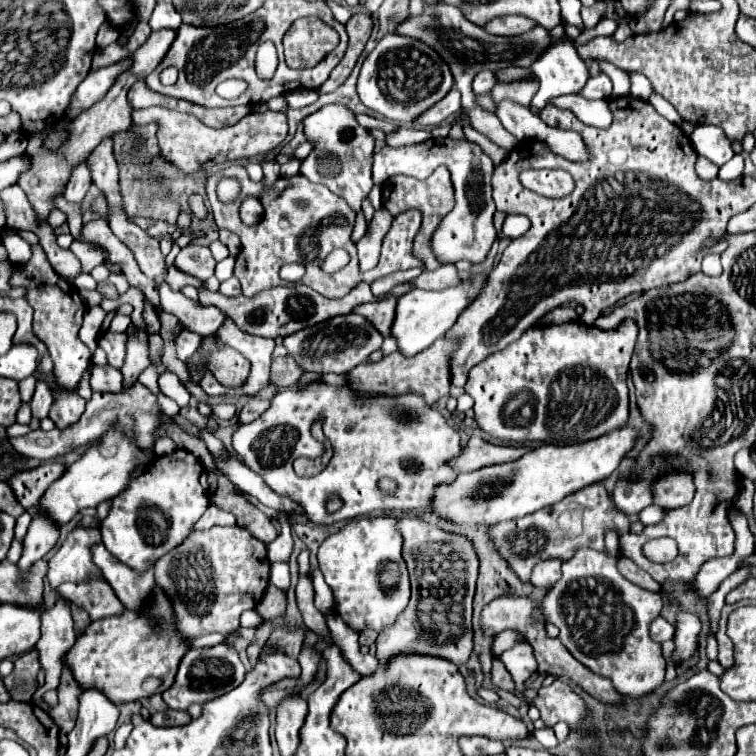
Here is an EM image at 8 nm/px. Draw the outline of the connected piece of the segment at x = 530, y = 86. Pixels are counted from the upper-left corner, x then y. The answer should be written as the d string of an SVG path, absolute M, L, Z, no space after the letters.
M534 79L534 81L512 81L510 85L496 83L496 87L492 89L492 99L494 99L494 103L498 103L502 99L510 99L510 101L516 101L520 105L530 105L536 91L538 91L538 79Z

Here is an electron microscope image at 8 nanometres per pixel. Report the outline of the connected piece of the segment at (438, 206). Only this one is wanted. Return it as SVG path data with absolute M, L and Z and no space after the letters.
M438 167L428 179L424 181L418 181L418 179L412 179L412 177L392 177L386 181L384 185L384 191L382 191L382 205L392 213L392 215L398 215L402 211L408 211L412 207L420 209L422 211L422 227L420 227L420 233L416 235L414 239L414 255L418 259L424 261L426 269L438 269L442 267L442 263L438 263L438 259L434 257L432 249L430 249L430 235L434 235L434 229L438 229L442 217L446 213L450 213L450 209L454 207L454 187L452 187L452 181L450 181L450 173L448 169L444 167Z

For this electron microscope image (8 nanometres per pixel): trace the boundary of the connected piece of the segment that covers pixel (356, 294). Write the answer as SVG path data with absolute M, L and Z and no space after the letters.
M174 265L170 267L170 273L168 273L168 279L166 283L170 285L170 289L174 289L174 292L180 291L182 287L186 285L192 285L196 291L198 291L198 301L202 305L214 305L218 307L226 317L230 317L242 331L250 333L250 335L260 335L260 337L286 337L290 333L296 333L308 325L316 325L316 323L322 323L330 317L336 317L336 315L346 315L350 311L354 311L354 307L362 305L362 303L368 303L368 301L374 301L376 297L372 295L370 291L370 285L368 283L360 283L352 293L348 293L344 299L328 299L328 297L322 297L320 293L316 293L314 289L306 287L306 285L288 285L288 287L274 287L274 289L266 289L250 299L246 297L226 297L218 291L208 291L204 287L204 281L198 281L196 277L190 277L188 273L182 273L180 269L174 269Z

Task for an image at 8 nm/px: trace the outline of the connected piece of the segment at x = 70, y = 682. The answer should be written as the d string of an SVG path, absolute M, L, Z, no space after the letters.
M66 667L62 671L60 685L58 685L58 705L54 709L50 709L50 717L54 717L54 723L60 727L62 733L70 733L74 729L80 693L82 693L82 689L80 689L78 681L72 677L70 667Z

